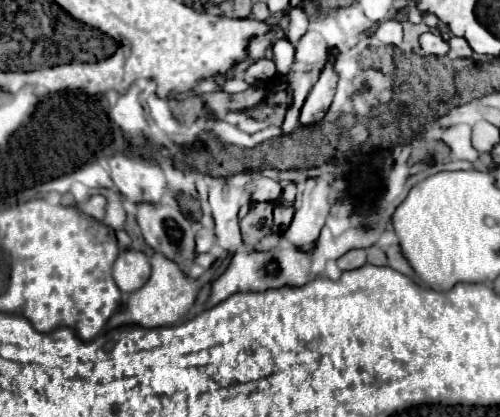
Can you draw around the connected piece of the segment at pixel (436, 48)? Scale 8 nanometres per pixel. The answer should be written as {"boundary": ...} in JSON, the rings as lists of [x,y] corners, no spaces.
{"boundary":[[[432,31],[420,35],[420,45],[422,45],[422,55],[446,55],[450,51],[450,45],[442,39],[442,35]]]}

